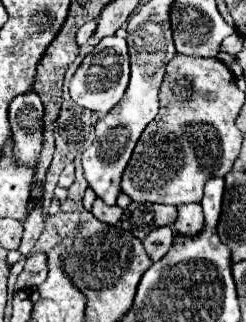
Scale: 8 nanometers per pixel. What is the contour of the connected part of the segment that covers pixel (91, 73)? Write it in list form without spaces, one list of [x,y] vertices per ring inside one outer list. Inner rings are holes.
[[[109,36],[103,38],[91,54],[87,54],[73,74],[69,82],[69,94],[75,104],[93,110],[93,112],[103,112],[107,114],[113,106],[119,104],[119,100],[125,94],[125,88],[129,84],[129,54],[127,54],[127,42],[125,38],[119,36]]]

